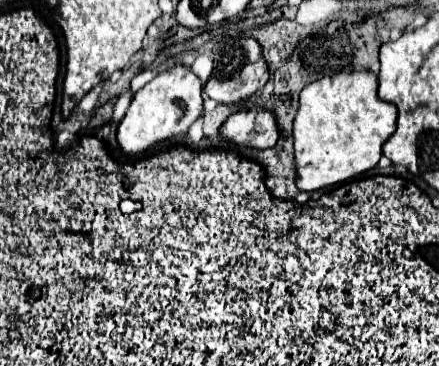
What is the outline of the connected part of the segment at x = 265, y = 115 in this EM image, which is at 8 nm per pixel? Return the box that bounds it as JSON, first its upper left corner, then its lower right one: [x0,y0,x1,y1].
[220,107,280,149]

